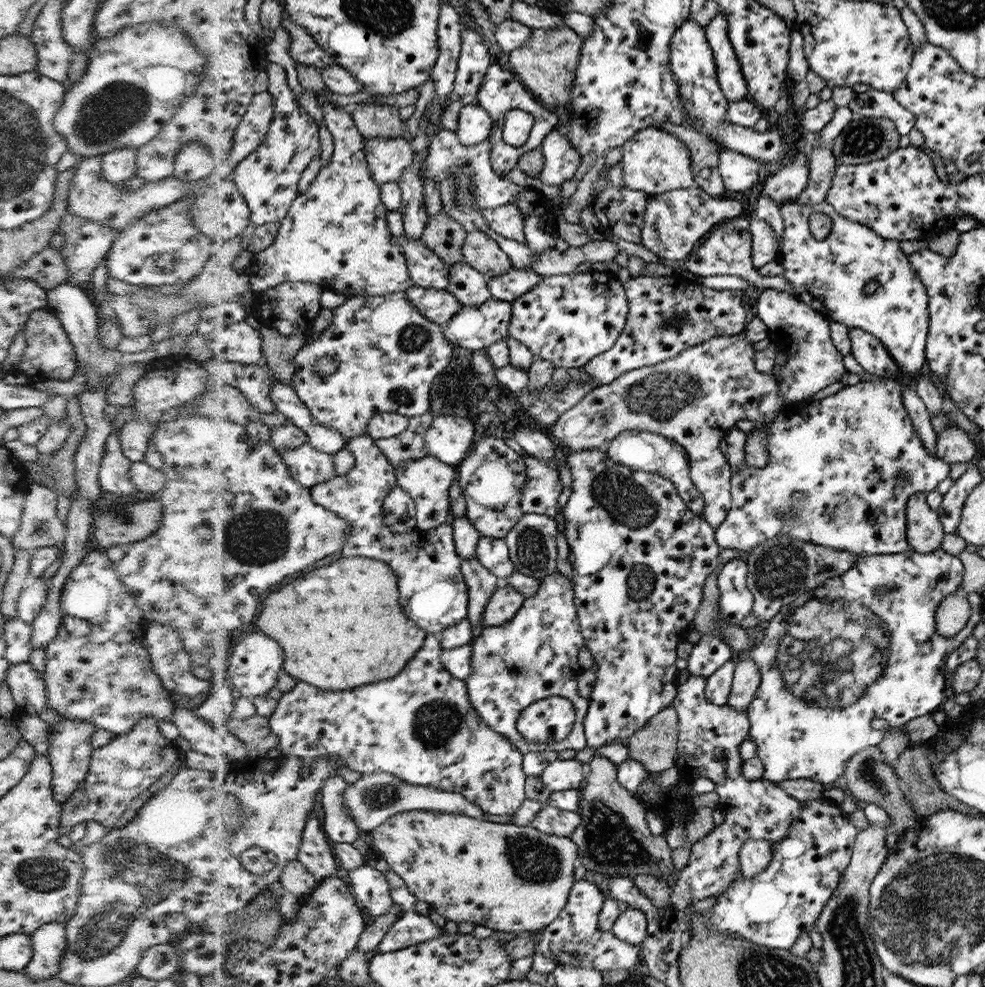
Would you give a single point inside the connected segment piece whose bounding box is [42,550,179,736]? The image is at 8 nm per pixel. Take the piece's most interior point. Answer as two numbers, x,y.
100,670

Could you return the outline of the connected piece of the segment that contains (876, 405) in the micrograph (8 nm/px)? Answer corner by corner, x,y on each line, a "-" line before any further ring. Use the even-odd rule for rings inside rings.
881,378
878,381
861,380
856,384
845,385
836,394
827,396
823,399
808,398
797,403
789,403
785,412
777,417
772,424
769,425
769,441
768,454
769,461
764,468
756,467
738,468
733,474
733,509
730,510
725,521
722,522
717,530
718,546
731,548
741,552
743,556
749,554
754,547
762,545
769,541
770,538
787,534
794,537
798,541
810,542
816,545
834,548
834,550
846,550
854,553
854,555
882,555
882,554
899,554
909,550
908,539
908,502
910,496
918,491
929,493
936,489
936,486
945,478
948,478
951,472
951,465
945,460
938,458
928,447
924,445
921,435
913,426
912,418
909,411
904,405
904,387
896,383
893,378
-
906,473
908,479
900,480
899,476

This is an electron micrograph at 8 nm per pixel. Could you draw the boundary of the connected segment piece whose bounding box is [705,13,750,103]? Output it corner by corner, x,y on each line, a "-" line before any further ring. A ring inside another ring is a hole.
718,13
705,26
706,40
714,53
714,64
719,88
732,103
749,99
748,80
745,79
737,51
729,39
729,22
724,13

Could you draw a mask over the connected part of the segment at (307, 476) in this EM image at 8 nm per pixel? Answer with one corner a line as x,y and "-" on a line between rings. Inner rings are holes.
309,442
284,454
293,475
306,487
313,489
336,478
336,457
314,448

